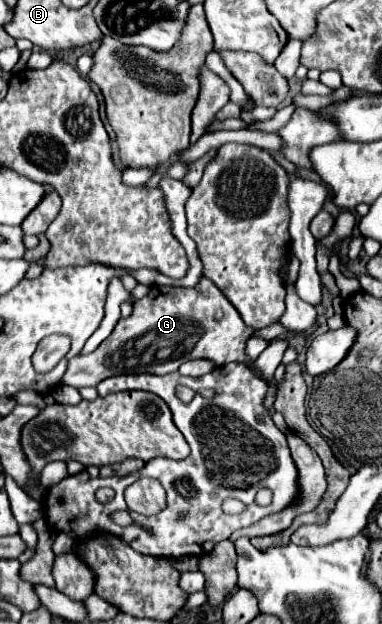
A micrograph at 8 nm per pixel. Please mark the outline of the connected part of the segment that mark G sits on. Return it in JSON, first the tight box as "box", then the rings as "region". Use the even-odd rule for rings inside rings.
{"box":[62,276,254,388],"region":[[[204,276],[194,288],[152,286],[144,298],[134,302],[132,314],[118,320],[114,332],[96,352],[76,356],[68,362],[62,384],[74,388],[96,387],[104,378],[140,372],[162,376],[194,358],[208,358],[218,366],[226,362],[244,362],[254,368],[254,362],[244,354],[244,342],[252,332],[254,330],[242,322],[238,310],[228,302],[220,288]]]}

